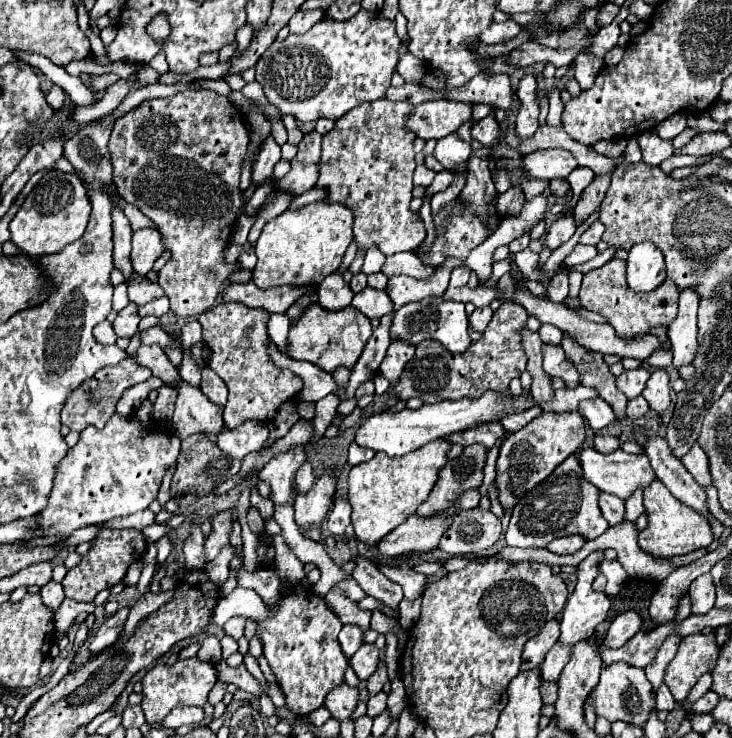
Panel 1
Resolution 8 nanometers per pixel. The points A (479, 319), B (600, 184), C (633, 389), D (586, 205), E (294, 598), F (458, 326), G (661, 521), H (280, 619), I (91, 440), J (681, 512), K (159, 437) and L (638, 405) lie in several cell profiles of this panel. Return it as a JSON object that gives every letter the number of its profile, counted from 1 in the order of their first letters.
{"A":1,"B":2,"C":3,"D":2,"E":4,"F":5,"G":6,"H":4,"I":7,"J":6,"K":7,"L":8}

